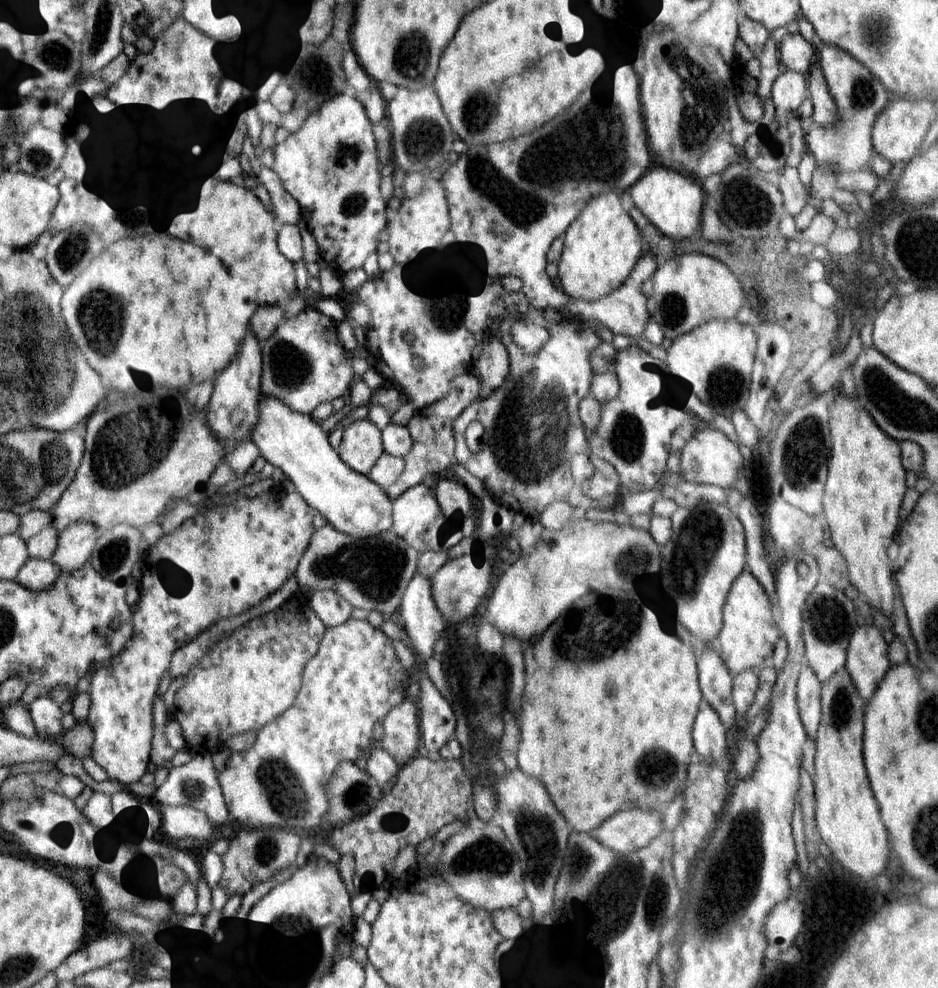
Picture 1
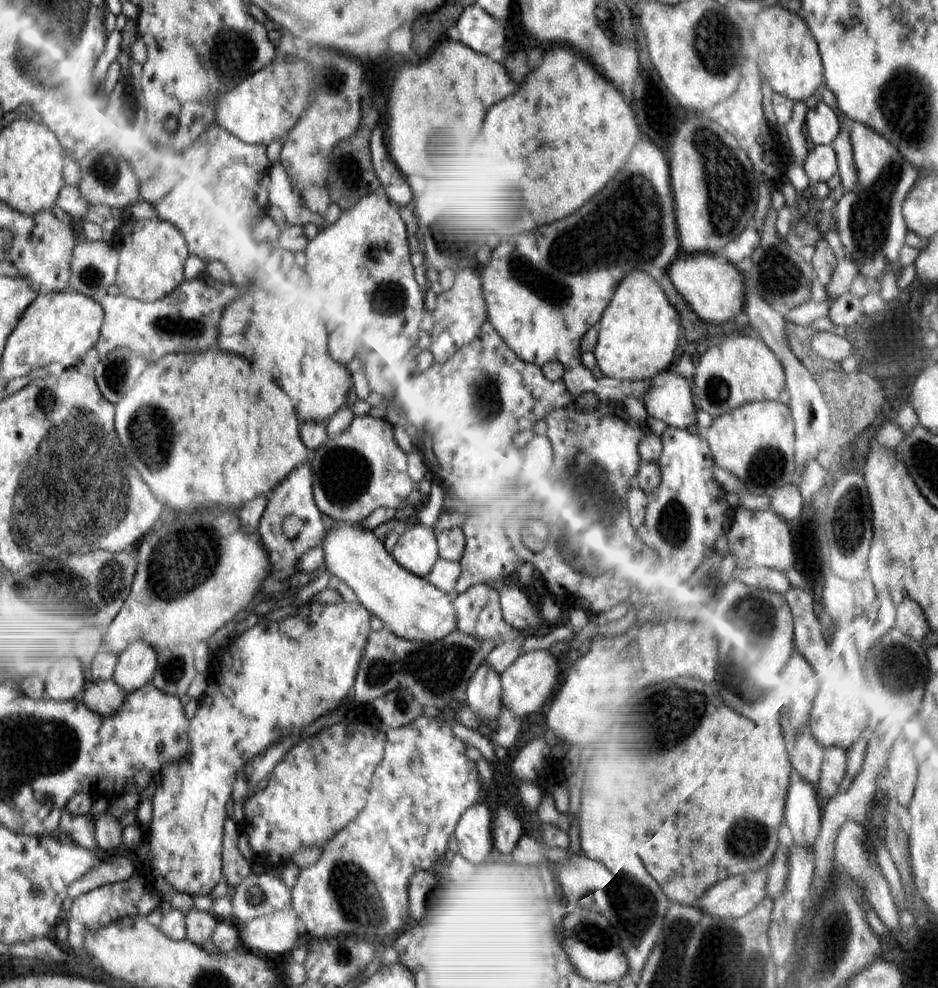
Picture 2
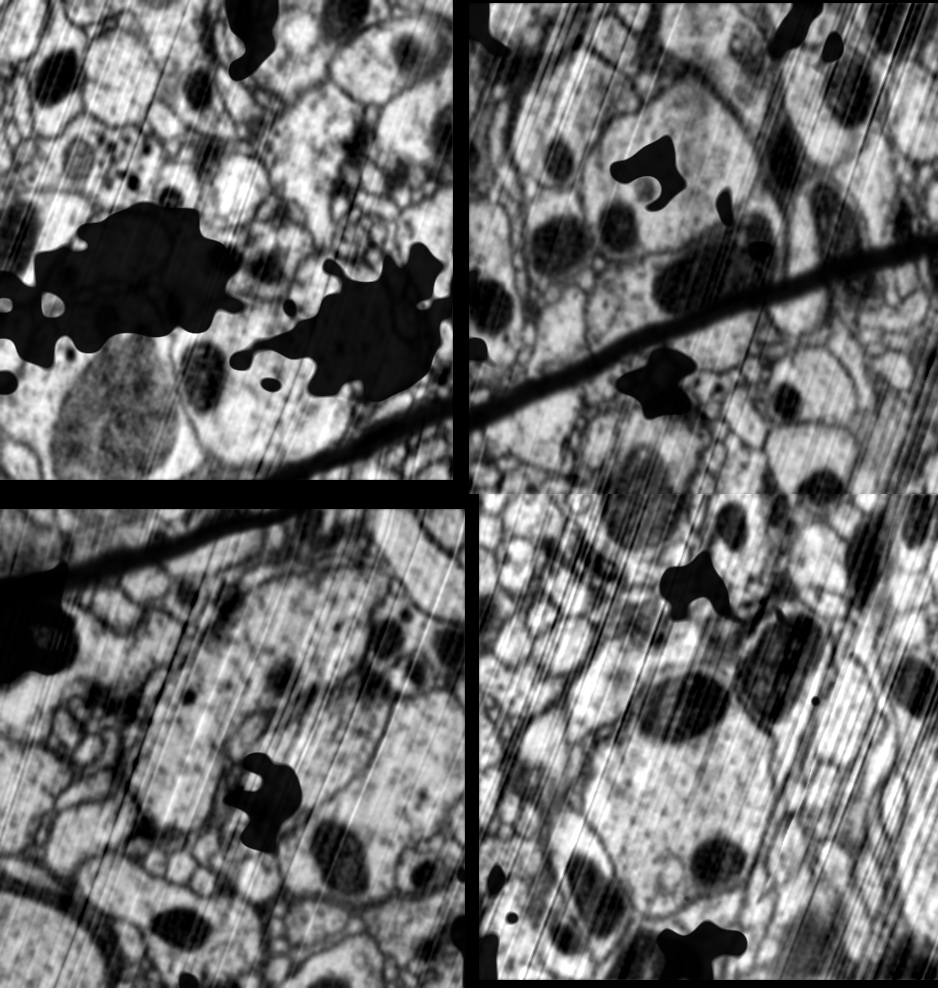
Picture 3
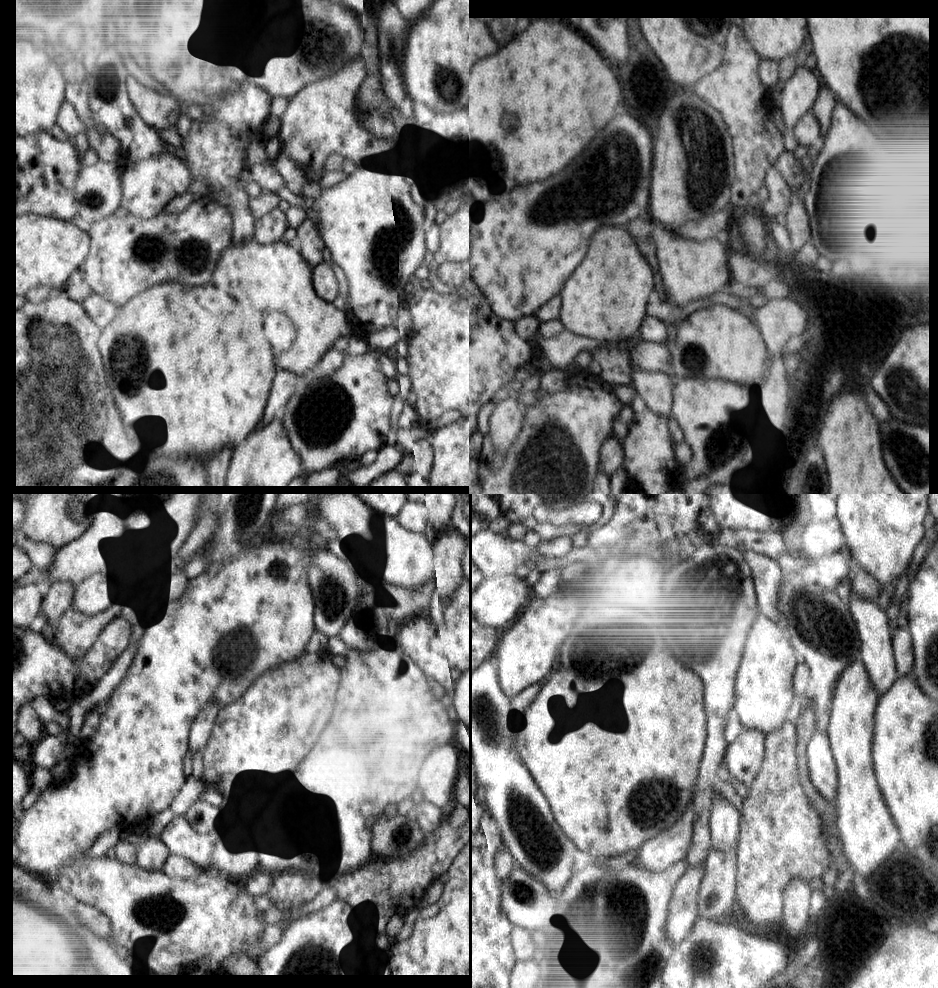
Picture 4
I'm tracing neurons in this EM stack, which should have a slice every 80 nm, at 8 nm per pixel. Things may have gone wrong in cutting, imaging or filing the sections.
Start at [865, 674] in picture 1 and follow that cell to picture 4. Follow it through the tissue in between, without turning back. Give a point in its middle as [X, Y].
[877, 654]

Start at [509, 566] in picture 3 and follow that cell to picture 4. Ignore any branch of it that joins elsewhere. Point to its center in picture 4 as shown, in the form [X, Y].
[438, 502]

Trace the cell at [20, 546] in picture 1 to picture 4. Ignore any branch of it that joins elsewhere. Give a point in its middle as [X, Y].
[23, 602]

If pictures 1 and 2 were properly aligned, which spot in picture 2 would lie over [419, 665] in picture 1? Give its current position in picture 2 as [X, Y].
[482, 765]

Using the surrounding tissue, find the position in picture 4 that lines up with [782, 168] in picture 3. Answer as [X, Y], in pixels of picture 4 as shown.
[641, 85]

